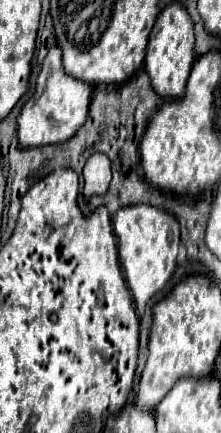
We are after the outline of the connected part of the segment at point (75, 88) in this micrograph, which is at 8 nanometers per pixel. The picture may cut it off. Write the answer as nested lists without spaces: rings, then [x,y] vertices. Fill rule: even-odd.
[[[59,47],[49,49],[47,57],[43,59],[41,73],[37,77],[35,95],[23,105],[23,109],[21,109],[19,117],[17,117],[19,147],[23,147],[23,149],[27,149],[27,147],[43,147],[43,145],[65,143],[67,139],[71,139],[87,119],[91,91],[93,91],[91,85],[87,85],[87,83],[83,83],[83,81],[75,79],[75,77],[69,77],[63,71]]]

